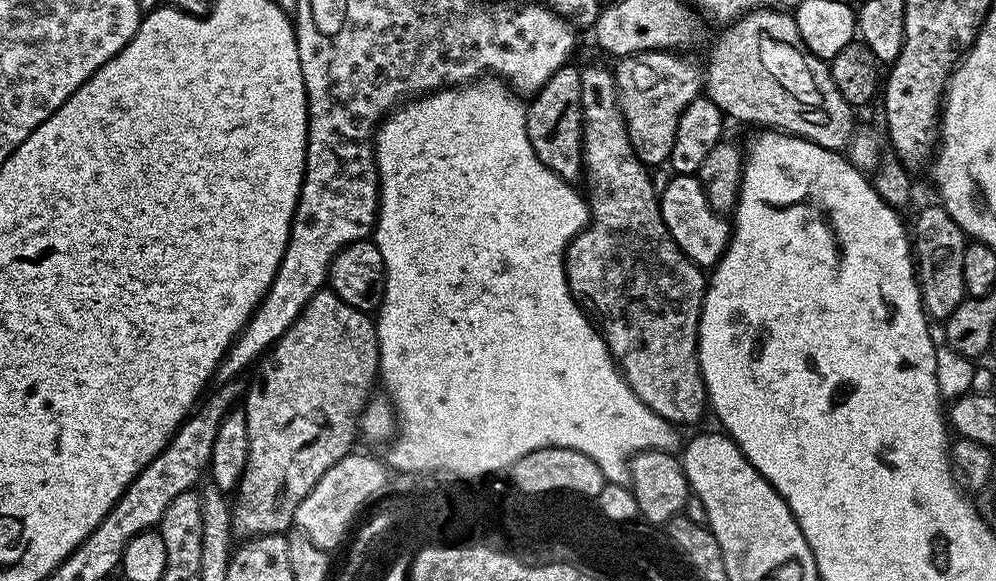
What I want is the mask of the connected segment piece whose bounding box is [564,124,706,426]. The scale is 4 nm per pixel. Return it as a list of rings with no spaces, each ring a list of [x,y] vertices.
[[[588,124],[584,128],[584,168],[588,171],[588,184],[592,187],[590,195],[590,219],[587,227],[576,233],[568,244],[568,250],[564,254],[564,273],[568,279],[568,289],[577,304],[584,309],[584,315],[592,321],[604,338],[604,344],[608,347],[608,353],[618,365],[628,388],[641,400],[656,416],[660,416],[673,426],[679,424],[696,424],[706,416],[706,393],[704,380],[700,376],[700,366],[696,362],[696,326],[700,323],[700,305],[704,303],[704,289],[706,276],[690,257],[674,242],[674,238],[668,233],[666,222],[660,213],[657,185],[652,185],[648,177],[649,169],[631,155],[623,156],[610,141],[604,137],[604,132],[596,124]]]

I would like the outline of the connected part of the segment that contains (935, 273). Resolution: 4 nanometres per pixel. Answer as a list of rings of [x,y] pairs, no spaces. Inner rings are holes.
[[[936,202],[917,214],[916,225],[913,226],[912,232],[916,235],[916,244],[914,240],[914,264],[918,269],[919,292],[923,308],[933,321],[936,319],[936,322],[943,322],[966,299],[966,289],[962,278],[962,254],[964,253],[966,237],[961,232],[958,222],[954,222],[954,218],[950,218],[947,210]]]

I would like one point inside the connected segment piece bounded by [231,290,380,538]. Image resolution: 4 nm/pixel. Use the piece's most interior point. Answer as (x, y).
(304, 419)

